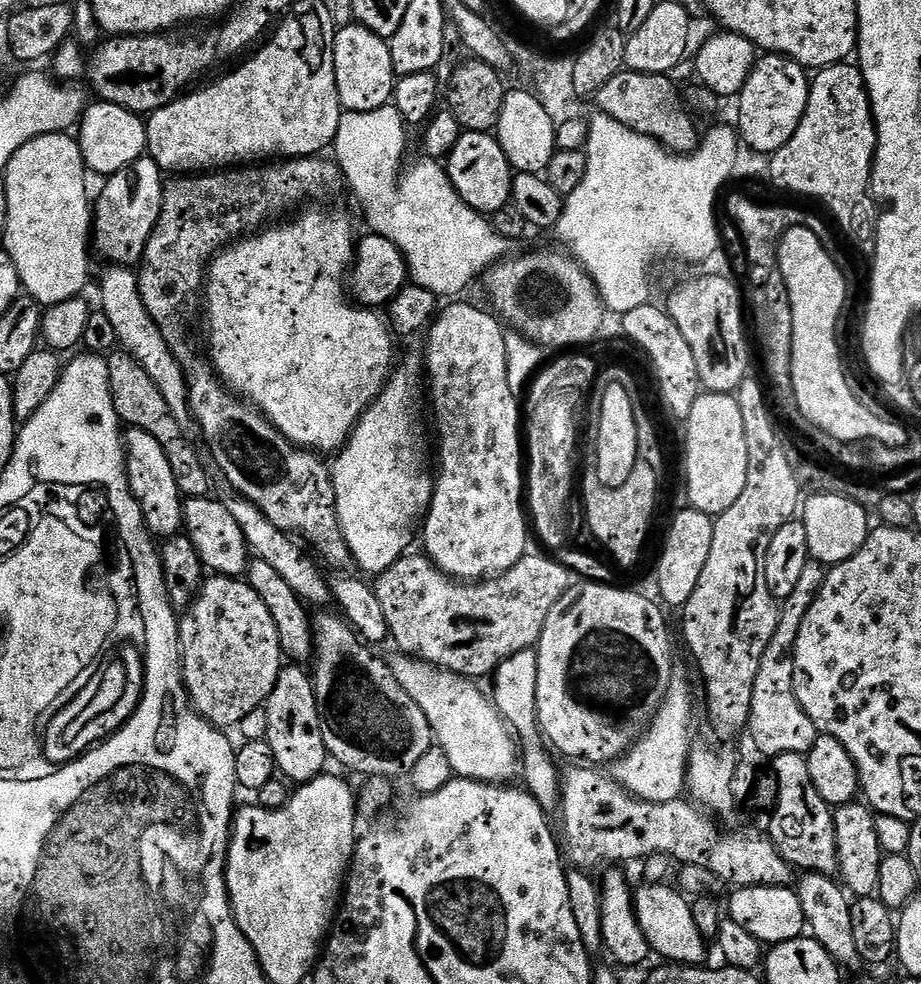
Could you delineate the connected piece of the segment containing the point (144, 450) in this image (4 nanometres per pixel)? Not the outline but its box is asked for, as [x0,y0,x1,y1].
[124,428,185,538]

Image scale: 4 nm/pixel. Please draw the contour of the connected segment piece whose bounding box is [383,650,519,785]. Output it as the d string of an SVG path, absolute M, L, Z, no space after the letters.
M399 650L391 651L383 655L383 660L402 690L420 706L425 714L431 726L433 739L437 747L440 747L449 759L453 775L465 780L482 781L486 784L509 783L511 781L509 779L518 772L518 746L507 724L485 691L483 694L475 685L477 683L469 677L460 676L456 672L446 671L424 661L415 661L411 656Z

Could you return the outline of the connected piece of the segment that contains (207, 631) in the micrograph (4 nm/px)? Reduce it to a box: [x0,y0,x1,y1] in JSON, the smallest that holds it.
[180,574,282,729]

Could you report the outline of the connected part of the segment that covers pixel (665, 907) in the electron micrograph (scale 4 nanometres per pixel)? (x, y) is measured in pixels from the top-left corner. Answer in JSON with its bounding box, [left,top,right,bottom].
[634,884,706,965]

